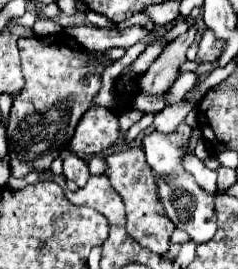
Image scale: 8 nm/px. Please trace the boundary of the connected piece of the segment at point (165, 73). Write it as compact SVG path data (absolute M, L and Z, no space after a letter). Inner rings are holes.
M189 28L187 34L183 34L181 38L173 40L171 44L167 44L163 48L161 56L141 76L141 92L139 94L149 96L149 98L161 98L171 88L171 84L179 76L181 64L187 60L185 52L193 42L195 32L197 32L195 28Z

